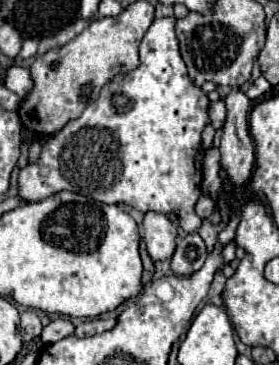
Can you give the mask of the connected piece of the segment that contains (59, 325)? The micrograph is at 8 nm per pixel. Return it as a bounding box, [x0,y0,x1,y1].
[40,318,74,344]

